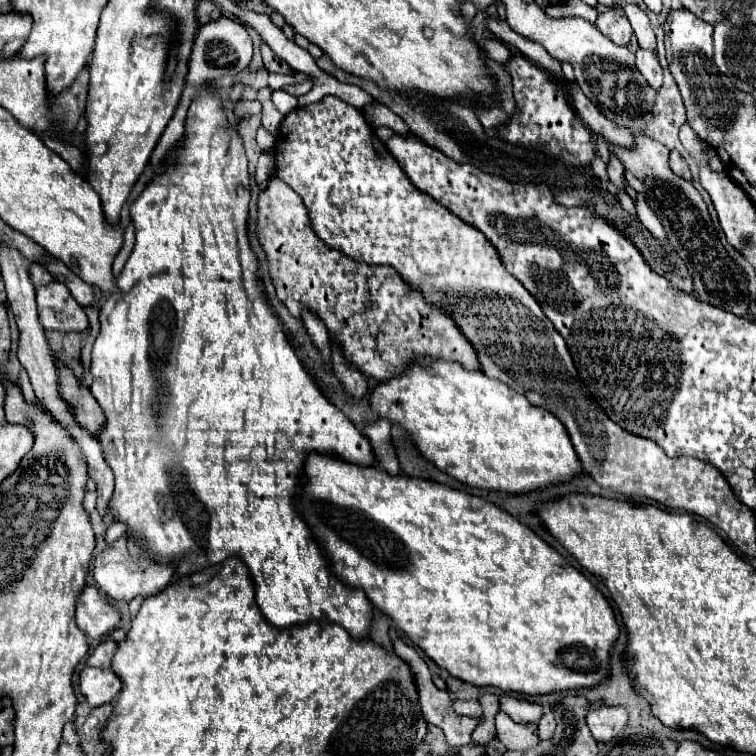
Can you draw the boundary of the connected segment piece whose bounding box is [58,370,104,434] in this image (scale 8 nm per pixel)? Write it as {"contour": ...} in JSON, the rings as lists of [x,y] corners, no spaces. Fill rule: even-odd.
{"contour":[[[70,370],[60,372],[60,394],[64,400],[72,406],[72,412],[76,414],[80,426],[96,434],[100,426],[104,426],[104,414],[100,414],[100,406],[96,406],[96,400],[88,390],[80,386],[80,382],[74,378]]]}

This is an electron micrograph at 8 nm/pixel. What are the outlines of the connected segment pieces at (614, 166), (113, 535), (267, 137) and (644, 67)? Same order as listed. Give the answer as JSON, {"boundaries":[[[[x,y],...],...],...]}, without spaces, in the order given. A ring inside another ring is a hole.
{"boundaries":[[[[610,158],[610,164],[608,164],[608,176],[610,176],[610,182],[618,186],[620,192],[626,192],[626,188],[624,188],[624,168],[622,168],[622,162],[620,162],[620,160]]],[[[110,524],[108,526],[108,530],[106,530],[106,534],[104,534],[104,540],[106,540],[106,544],[110,546],[114,540],[118,540],[120,538],[120,534],[124,534],[126,532],[126,526],[124,524]]],[[[258,128],[258,132],[256,132],[256,142],[258,142],[258,146],[264,150],[264,152],[268,152],[272,146],[274,146],[274,136],[266,130],[266,128]]],[[[638,48],[636,50],[636,66],[642,72],[642,76],[646,78],[646,82],[650,82],[652,88],[658,90],[662,86],[662,66],[660,66],[654,50]]]]}

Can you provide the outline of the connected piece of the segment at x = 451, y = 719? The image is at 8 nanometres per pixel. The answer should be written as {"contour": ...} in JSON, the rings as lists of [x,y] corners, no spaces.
{"contour":[[[396,640],[396,642],[394,642],[394,652],[408,664],[408,668],[410,668],[412,674],[414,674],[414,682],[418,684],[416,688],[418,688],[418,696],[420,696],[420,708],[422,708],[422,714],[424,714],[426,722],[440,726],[440,728],[444,730],[446,740],[450,746],[460,746],[467,743],[467,741],[471,741],[474,728],[478,726],[480,720],[478,720],[478,718],[470,718],[470,716],[458,716],[458,714],[452,710],[452,700],[450,700],[448,692],[446,692],[446,690],[438,690],[438,688],[434,686],[432,674],[430,674],[428,666],[424,664],[424,660],[416,654],[416,650],[414,650],[410,644],[406,644],[406,642],[402,642],[402,640]]]}

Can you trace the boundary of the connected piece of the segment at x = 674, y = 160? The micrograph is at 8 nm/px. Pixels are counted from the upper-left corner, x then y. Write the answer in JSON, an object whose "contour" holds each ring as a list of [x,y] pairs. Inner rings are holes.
{"contour":[[[670,152],[670,168],[672,168],[672,172],[674,174],[678,174],[678,176],[682,176],[684,180],[690,180],[692,178],[692,174],[690,174],[690,168],[688,168],[688,164],[686,164],[686,160],[680,156],[680,152]]]}

